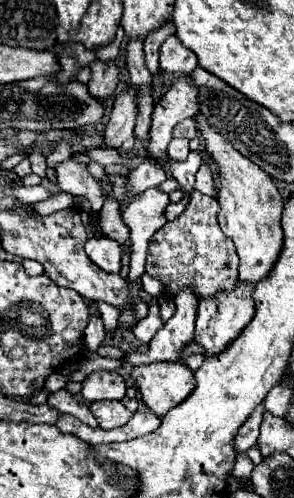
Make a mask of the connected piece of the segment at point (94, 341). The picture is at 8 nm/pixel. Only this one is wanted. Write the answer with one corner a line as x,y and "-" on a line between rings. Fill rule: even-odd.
85,300
87,304
89,304
89,308
91,308
91,320
89,320
89,326
87,326
87,330
85,330
85,342
87,342
87,346
89,346
89,350
91,352
97,352
97,348
101,346
101,342
103,342
103,338
105,338
105,330
103,330
103,322
101,322
101,316
97,316
97,306
95,306
95,302
91,302
91,300

